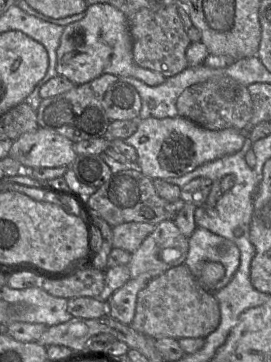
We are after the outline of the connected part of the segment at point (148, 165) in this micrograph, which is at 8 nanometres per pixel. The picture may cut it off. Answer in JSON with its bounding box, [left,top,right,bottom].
[124,116,246,179]

